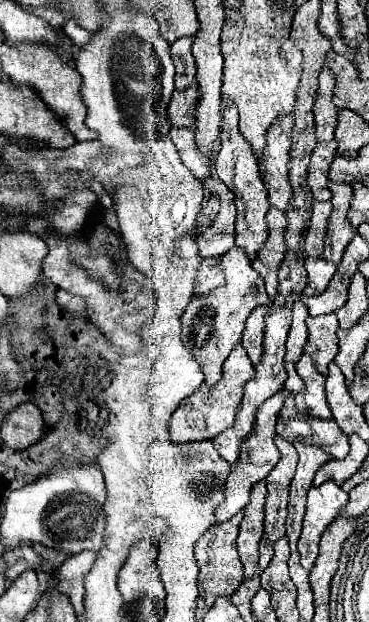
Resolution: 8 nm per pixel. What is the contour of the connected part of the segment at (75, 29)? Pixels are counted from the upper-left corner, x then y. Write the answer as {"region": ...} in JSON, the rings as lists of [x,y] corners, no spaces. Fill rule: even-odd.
{"region":[[[75,19],[65,21],[65,23],[61,25],[61,31],[63,31],[63,33],[73,41],[73,45],[77,45],[77,47],[85,47],[85,45],[89,43],[89,39],[91,39],[91,33],[85,31]]]}

